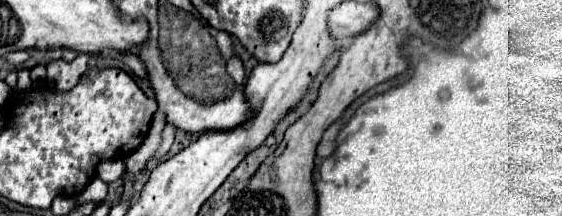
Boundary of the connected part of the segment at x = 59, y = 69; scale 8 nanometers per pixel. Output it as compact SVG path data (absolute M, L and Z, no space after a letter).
M79 53L71 63L57 59L47 65L47 81L59 91L69 91L73 85L77 85L79 77L87 71L87 63L93 55Z

